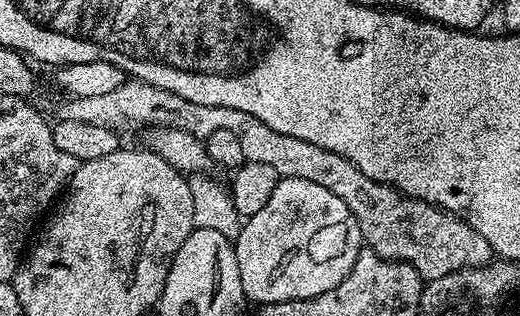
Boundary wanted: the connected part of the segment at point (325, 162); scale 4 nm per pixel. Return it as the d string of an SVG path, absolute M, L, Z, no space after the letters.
M135 78L125 79L124 84L110 91L110 94L66 100L58 113L61 120L94 122L94 126L108 128L116 126L119 120L125 120L128 124L180 128L199 138L214 134L214 130L230 130L238 134L245 160L266 162L266 166L274 166L282 178L302 178L306 182L315 182L330 190L330 194L342 198L358 222L363 243L384 260L400 260L409 264L425 281L440 278L451 271L493 263L494 253L490 242L482 238L477 228L471 228L467 219L449 214L435 204L427 204L425 200L406 196L391 184L372 180L344 156L322 146L314 146L314 142L290 138L290 134L278 134L242 110L230 106L202 106L170 90L143 84Z

